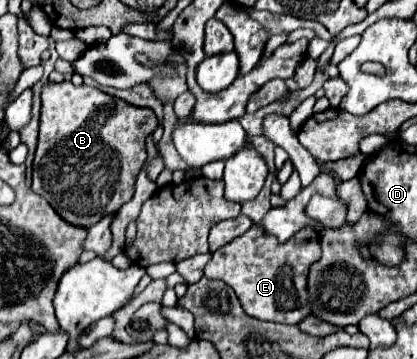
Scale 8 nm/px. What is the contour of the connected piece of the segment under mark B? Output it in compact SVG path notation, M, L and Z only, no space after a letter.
M46 82L42 92L38 146L32 164L32 190L46 198L48 204L68 224L90 228L102 216L116 214L132 196L136 178L148 158L146 138L156 130L158 120L152 110L136 108L120 98L108 96L94 86L74 86L72 82Z

